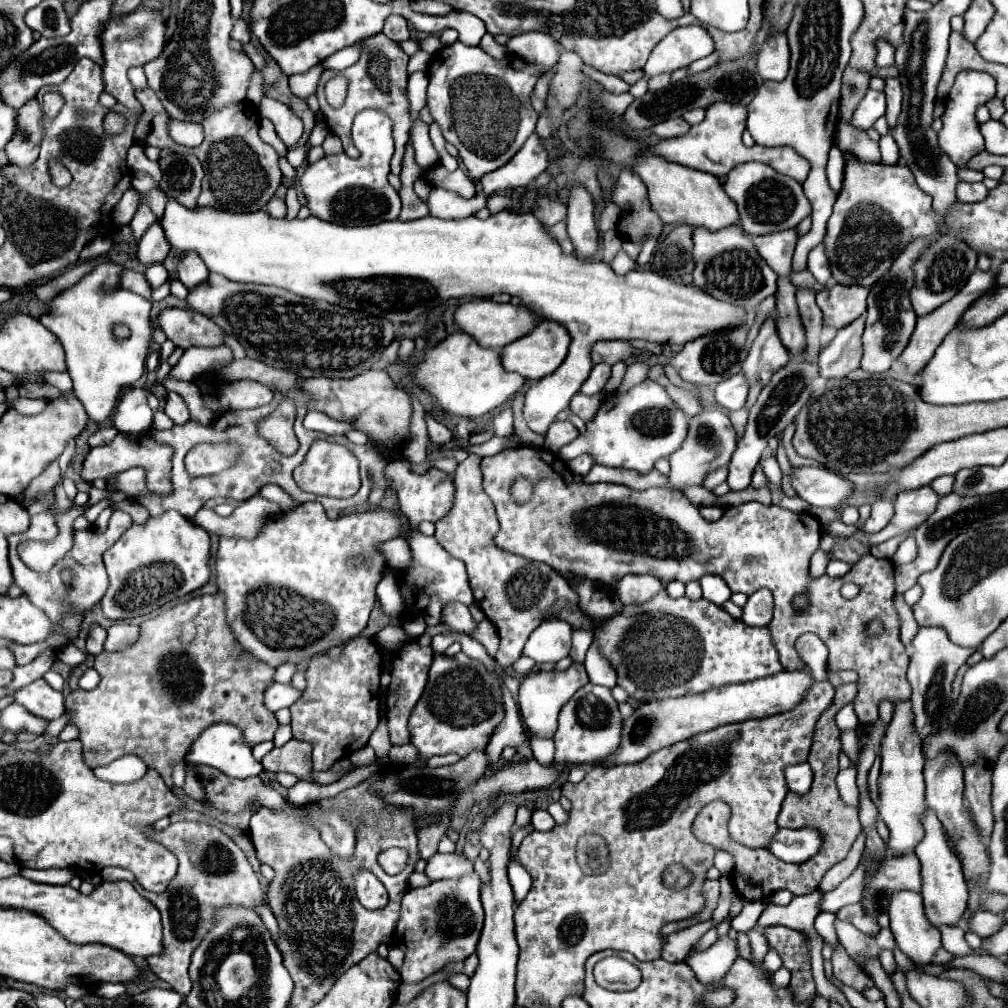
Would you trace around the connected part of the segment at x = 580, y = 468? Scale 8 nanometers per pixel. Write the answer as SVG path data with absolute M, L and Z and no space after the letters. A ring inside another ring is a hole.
M578 456L578 458L574 458L574 460L570 460L570 462L568 462L570 470L572 470L574 474L582 474L582 476L584 476L586 472L590 472L592 464L594 464L594 460L592 460L592 458L588 458L588 456Z

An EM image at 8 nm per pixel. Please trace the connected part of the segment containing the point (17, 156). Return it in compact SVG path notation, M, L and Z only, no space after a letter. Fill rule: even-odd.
M36 100L26 102L26 106L18 110L18 130L6 146L6 154L12 166L32 166L32 162L36 162L40 140L44 136L42 118L44 114Z

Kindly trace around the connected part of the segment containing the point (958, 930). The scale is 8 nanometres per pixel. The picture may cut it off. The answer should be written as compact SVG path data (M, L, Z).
M942 926L940 928L942 932L942 948L948 950L950 954L954 956L968 956L968 954L976 954L976 956L982 956L982 954L988 954L984 950L974 950L968 946L968 942L964 940L964 928L962 926Z

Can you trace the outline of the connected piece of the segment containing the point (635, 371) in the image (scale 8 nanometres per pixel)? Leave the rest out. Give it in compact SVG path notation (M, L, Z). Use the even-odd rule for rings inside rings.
M634 362L634 364L630 364L628 370L626 370L626 376L624 376L624 380L622 380L620 388L618 388L618 394L624 394L624 392L628 392L632 386L640 384L642 380L646 380L646 378L648 378L648 370L650 370L650 366L644 364L644 362Z

